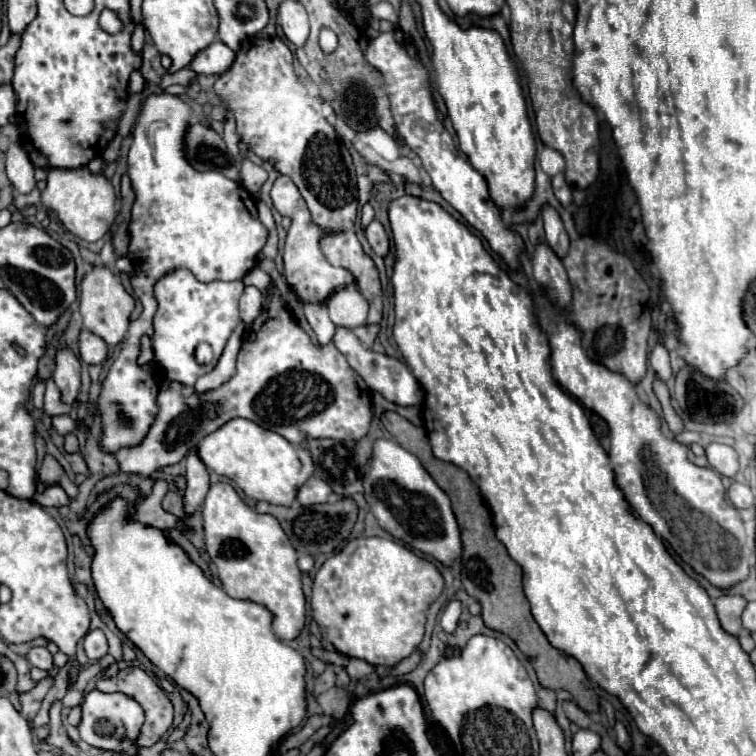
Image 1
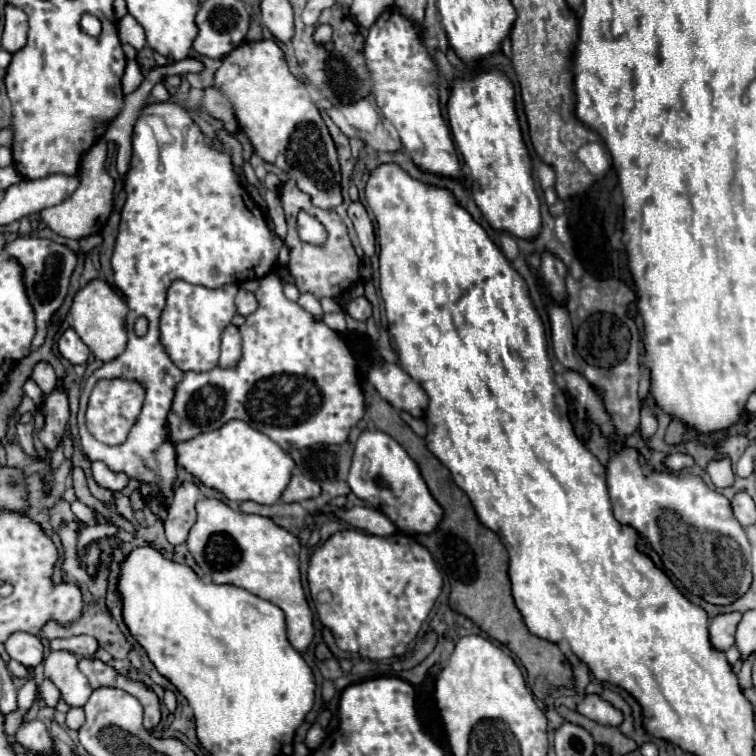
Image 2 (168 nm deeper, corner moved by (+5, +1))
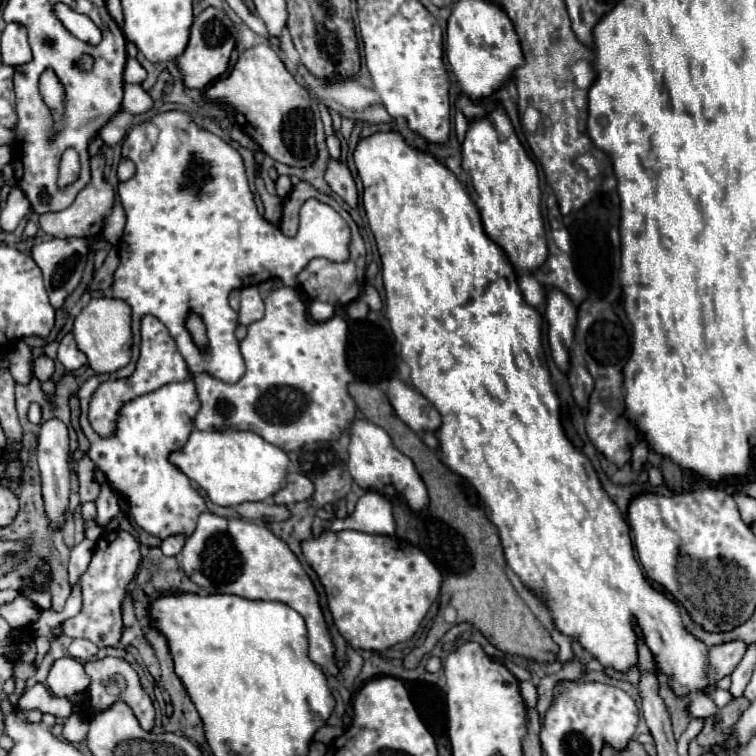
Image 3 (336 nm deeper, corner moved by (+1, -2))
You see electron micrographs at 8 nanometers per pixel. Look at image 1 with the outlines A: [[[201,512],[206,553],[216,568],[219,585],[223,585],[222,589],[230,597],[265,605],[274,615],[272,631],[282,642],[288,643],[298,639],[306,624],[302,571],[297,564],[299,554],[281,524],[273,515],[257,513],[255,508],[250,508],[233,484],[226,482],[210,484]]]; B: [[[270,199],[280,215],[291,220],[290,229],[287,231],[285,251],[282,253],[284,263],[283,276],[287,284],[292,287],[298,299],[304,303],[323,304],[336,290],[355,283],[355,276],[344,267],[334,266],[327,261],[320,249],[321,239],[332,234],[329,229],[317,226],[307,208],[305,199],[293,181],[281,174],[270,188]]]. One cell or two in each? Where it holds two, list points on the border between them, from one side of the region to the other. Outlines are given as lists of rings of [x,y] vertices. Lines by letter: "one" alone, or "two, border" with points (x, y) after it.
A: one
B: one

